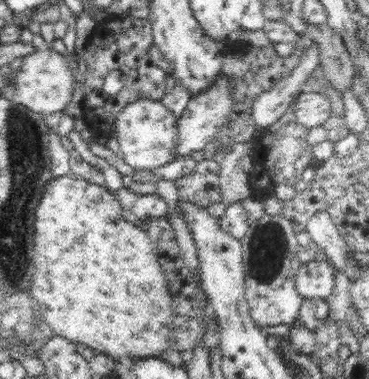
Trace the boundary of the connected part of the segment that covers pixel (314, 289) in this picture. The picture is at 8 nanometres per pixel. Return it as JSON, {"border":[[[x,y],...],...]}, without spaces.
{"border":[[[327,261],[302,264],[296,274],[296,291],[304,298],[326,300],[335,288],[335,276]]]}

